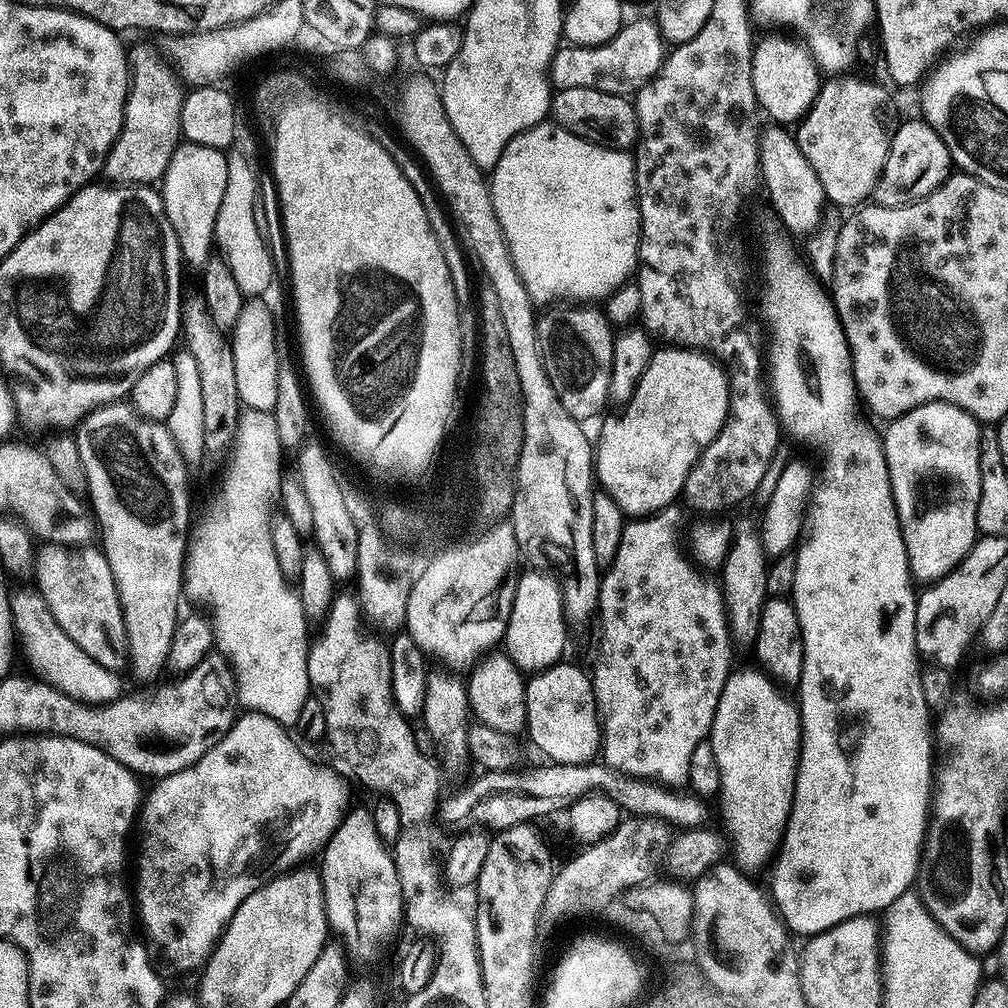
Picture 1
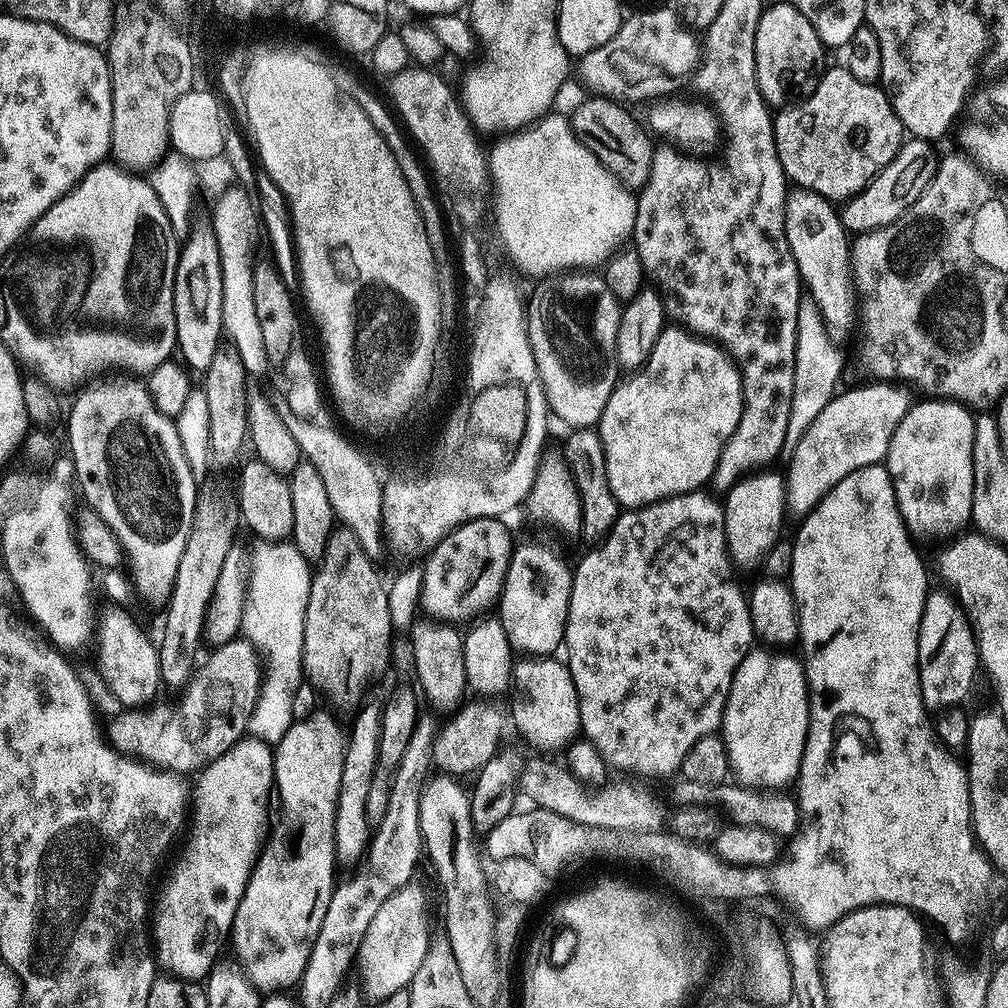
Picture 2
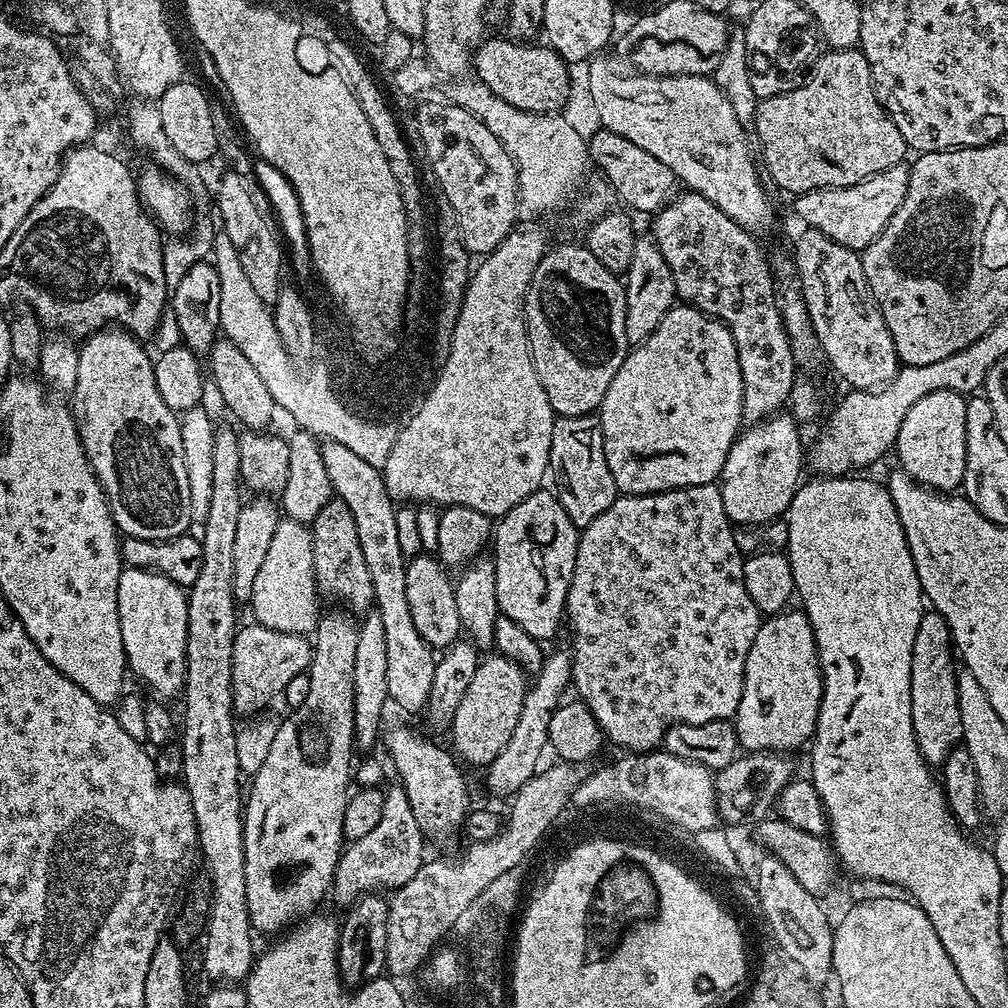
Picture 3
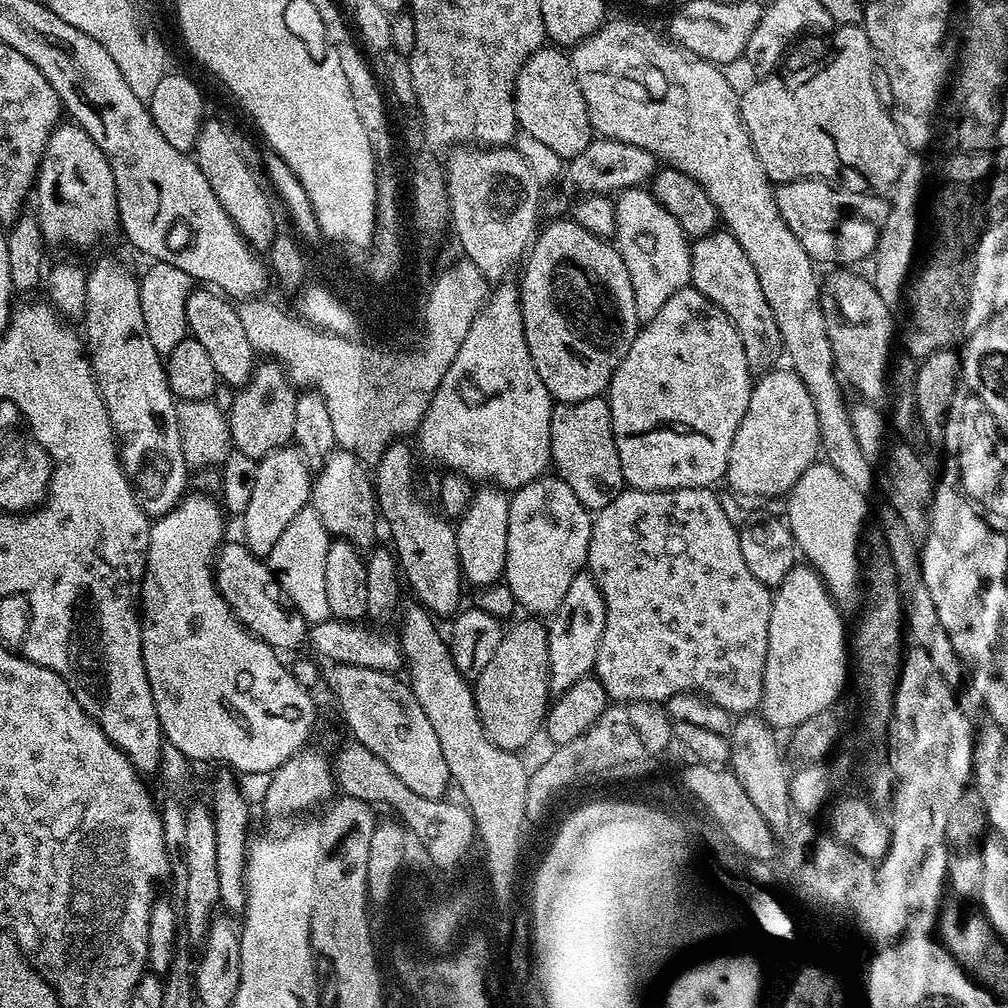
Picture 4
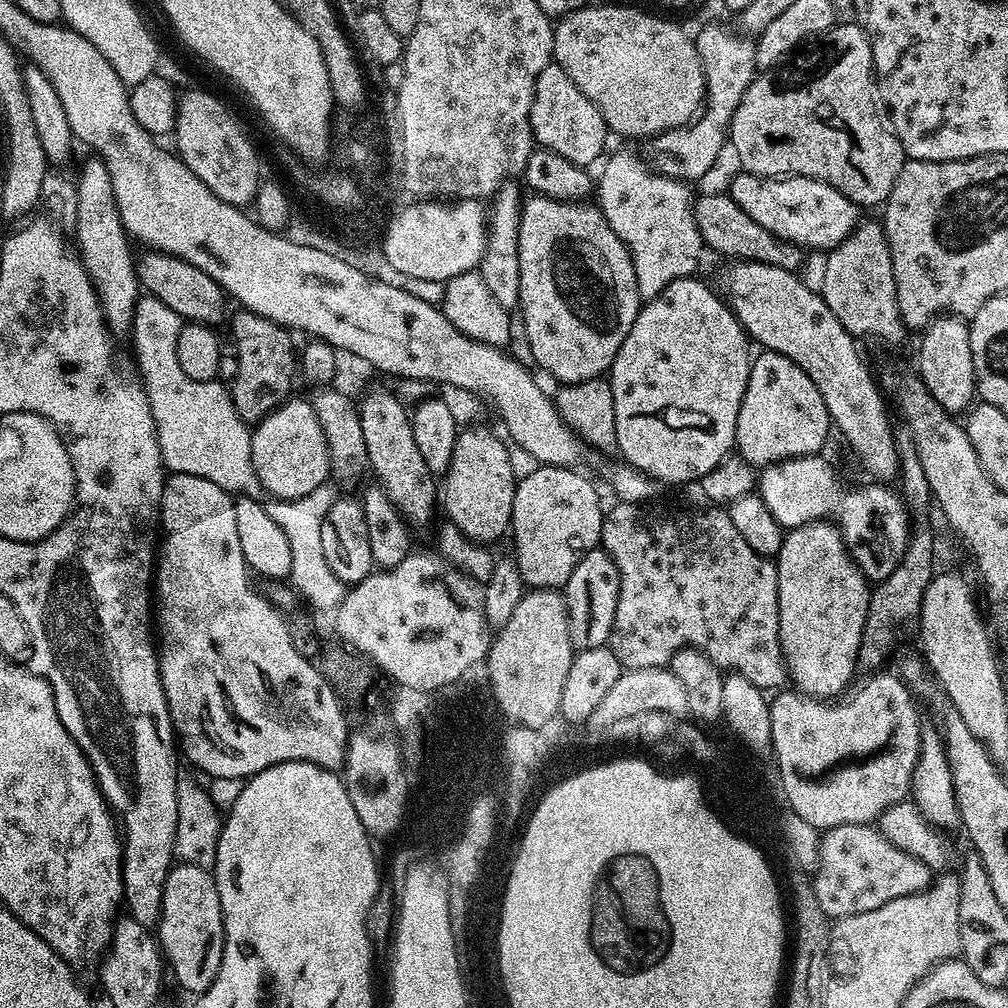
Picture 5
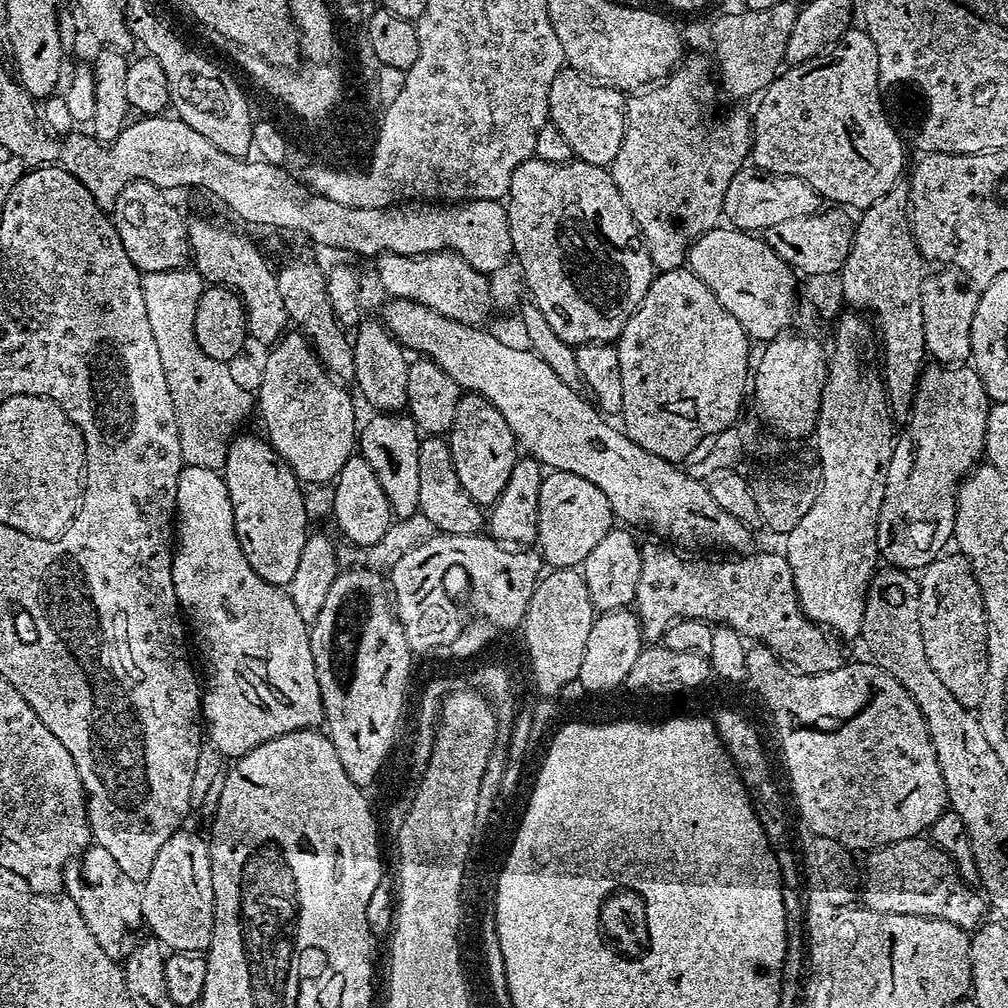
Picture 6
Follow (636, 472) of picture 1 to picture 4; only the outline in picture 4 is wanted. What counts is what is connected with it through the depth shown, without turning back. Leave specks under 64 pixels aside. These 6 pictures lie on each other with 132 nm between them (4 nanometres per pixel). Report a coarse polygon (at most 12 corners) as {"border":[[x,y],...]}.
{"border":[[691,286],[606,399],[624,483],[712,488],[754,383]]}

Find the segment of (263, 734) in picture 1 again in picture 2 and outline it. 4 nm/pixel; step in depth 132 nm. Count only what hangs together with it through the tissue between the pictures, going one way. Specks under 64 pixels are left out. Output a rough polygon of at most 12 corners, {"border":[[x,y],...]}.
{"border":[[242,738],[190,792],[150,912],[159,967],[200,982],[269,835],[273,749]]}

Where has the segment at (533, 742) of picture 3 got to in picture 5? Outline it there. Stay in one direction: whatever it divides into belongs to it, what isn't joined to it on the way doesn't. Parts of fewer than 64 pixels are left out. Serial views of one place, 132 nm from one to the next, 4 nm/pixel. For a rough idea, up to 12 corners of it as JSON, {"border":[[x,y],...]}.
{"border":[[603,550],[574,566],[562,595],[576,652],[609,643],[620,575]]}

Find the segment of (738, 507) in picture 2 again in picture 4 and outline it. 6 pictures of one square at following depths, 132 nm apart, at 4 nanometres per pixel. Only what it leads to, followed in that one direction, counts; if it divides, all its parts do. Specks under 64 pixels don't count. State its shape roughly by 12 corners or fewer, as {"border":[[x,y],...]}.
{"border":[[791,367],[753,383],[726,484],[783,497],[821,452]]}

